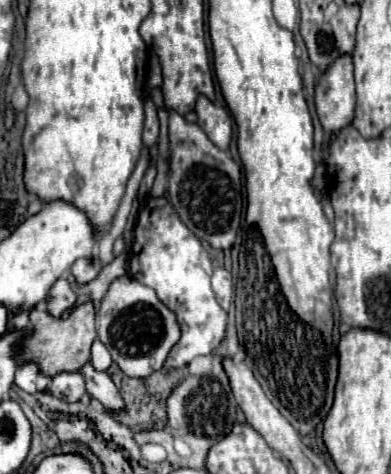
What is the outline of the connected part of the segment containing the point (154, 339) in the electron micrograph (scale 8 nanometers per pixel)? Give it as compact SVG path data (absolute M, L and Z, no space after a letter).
M123 276L119 280L115 280L109 286L109 292L103 298L103 304L99 308L97 314L97 322L101 318L101 342L107 346L107 350L113 356L113 362L127 374L133 378L145 378L151 372L163 368L165 358L169 354L169 350L175 346L175 342L181 336L181 328L177 324L175 314L167 308L167 306L153 306L153 302L141 302L141 284L131 278L131 276Z

